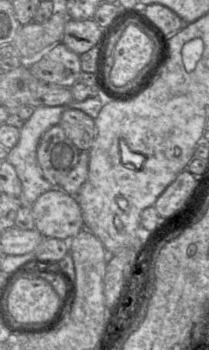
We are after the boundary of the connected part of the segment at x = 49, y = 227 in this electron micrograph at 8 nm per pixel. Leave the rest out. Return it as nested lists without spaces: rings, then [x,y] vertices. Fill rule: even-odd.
[[[52,188],[31,206],[35,229],[47,238],[70,240],[82,229],[84,220],[76,195]]]

